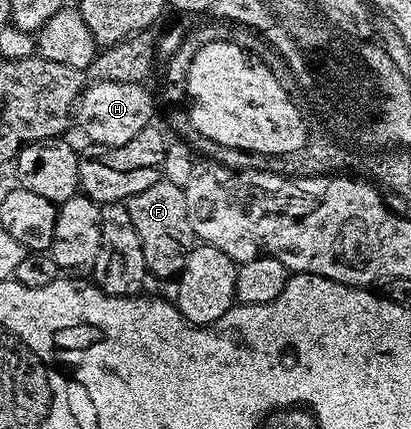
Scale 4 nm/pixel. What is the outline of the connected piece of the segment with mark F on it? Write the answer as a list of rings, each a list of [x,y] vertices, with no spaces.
[[[161,178],[156,185],[148,185],[144,193],[136,193],[125,200],[125,205],[140,237],[140,249],[144,249],[147,272],[158,279],[173,280],[181,275],[188,253],[192,253],[196,246],[194,230],[192,225],[188,225],[188,205],[184,201],[182,187]]]

